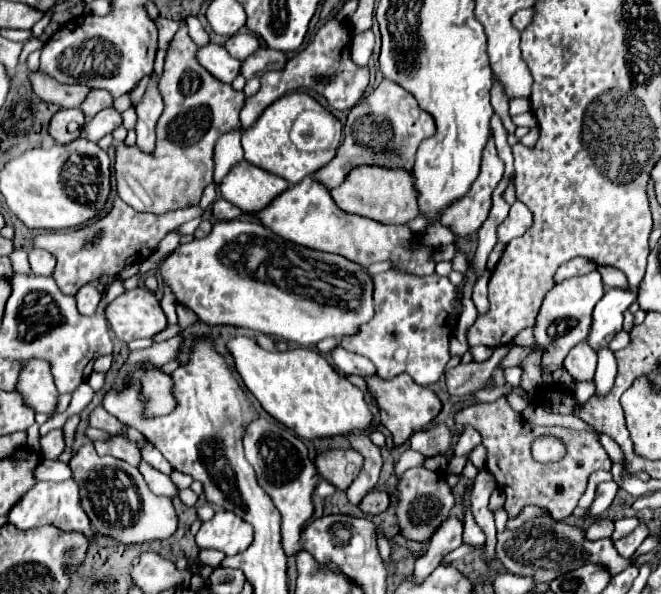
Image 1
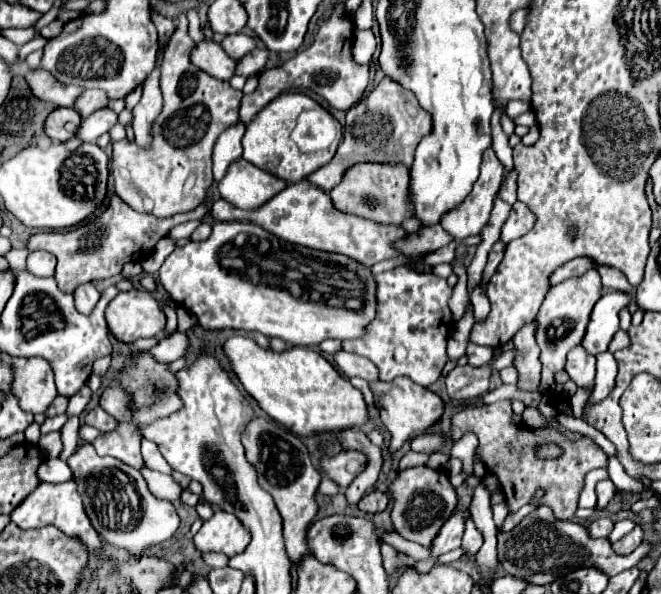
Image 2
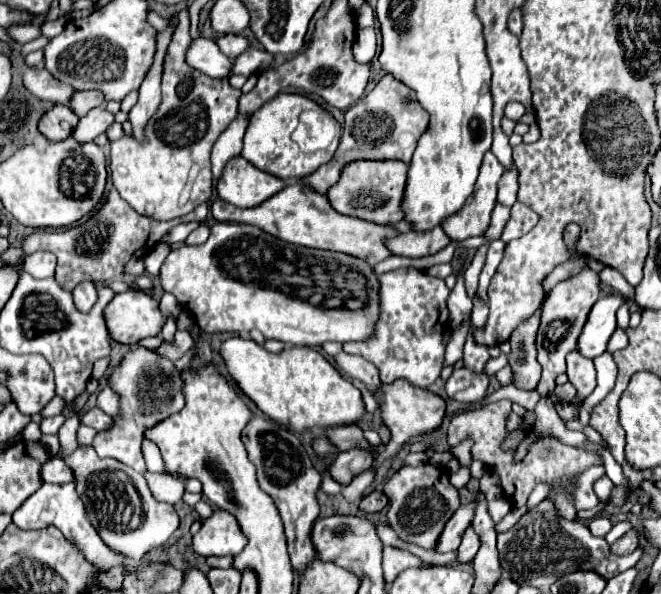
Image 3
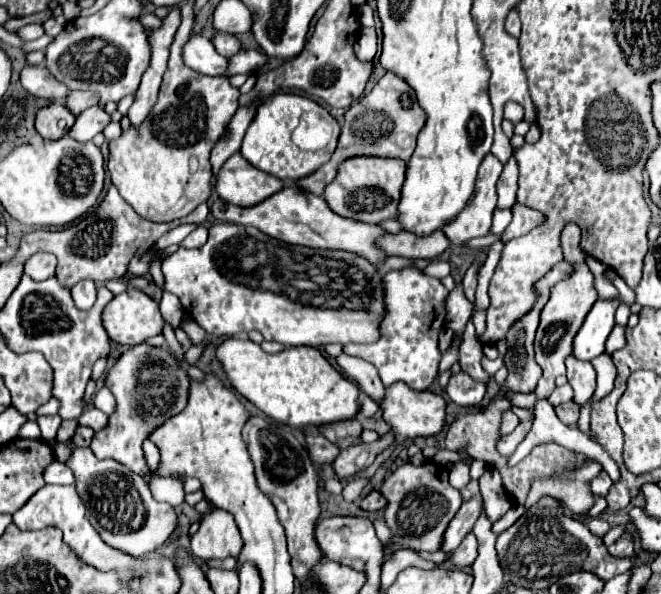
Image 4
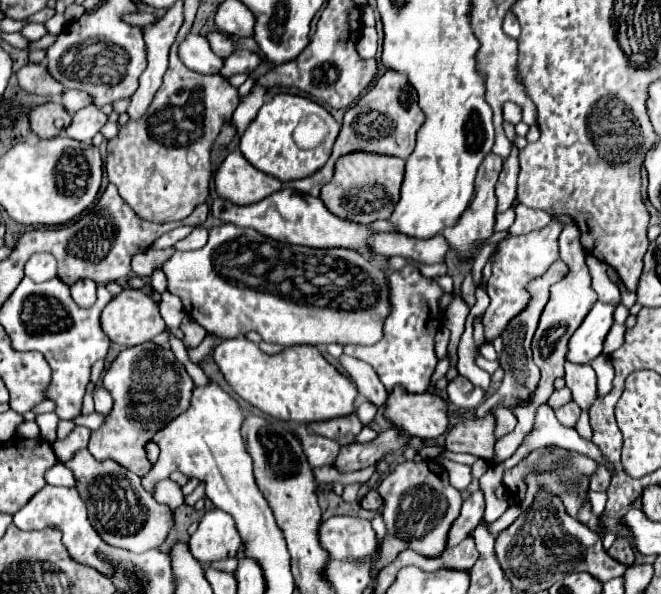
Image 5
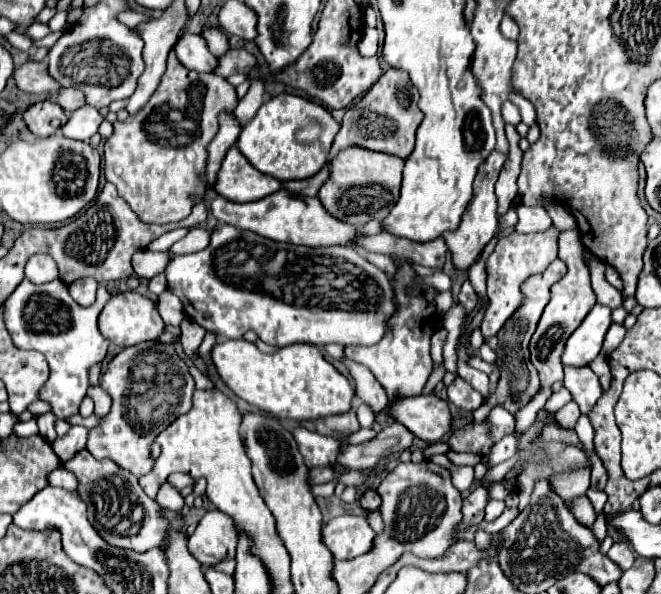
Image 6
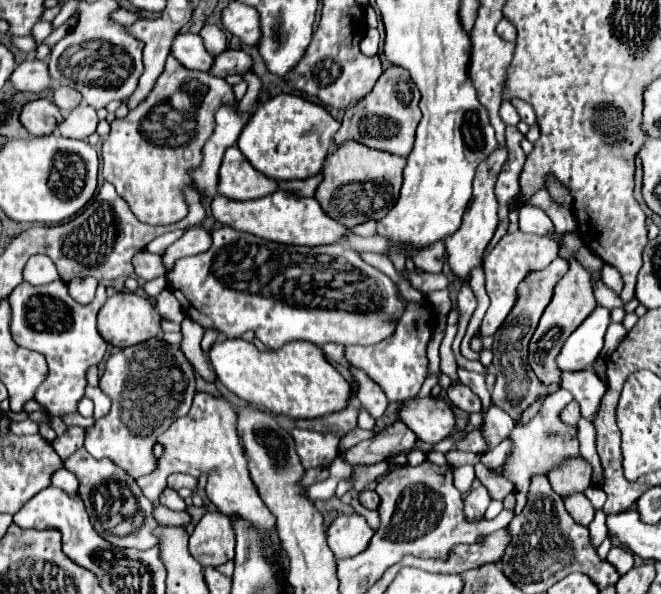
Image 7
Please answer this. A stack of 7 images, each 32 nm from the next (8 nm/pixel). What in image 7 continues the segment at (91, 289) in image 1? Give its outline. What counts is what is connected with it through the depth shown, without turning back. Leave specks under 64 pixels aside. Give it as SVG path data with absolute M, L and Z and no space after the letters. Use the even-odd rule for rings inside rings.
M76 278L76 280L68 282L68 292L76 302L90 304L94 300L96 286L98 286L98 282L92 278Z

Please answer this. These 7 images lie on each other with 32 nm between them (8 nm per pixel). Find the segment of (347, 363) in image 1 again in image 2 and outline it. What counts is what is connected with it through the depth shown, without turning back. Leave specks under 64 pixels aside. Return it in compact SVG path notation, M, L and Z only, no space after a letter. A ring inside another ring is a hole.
M340 350L334 354L334 362L348 378L358 376L358 378L364 378L366 382L378 382L378 372L376 372L374 364L364 356L348 354L348 352Z

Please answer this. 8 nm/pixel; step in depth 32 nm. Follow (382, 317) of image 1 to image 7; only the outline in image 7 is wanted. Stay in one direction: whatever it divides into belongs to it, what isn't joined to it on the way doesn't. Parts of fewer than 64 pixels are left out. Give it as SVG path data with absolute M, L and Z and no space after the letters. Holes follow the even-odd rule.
M426 302L406 304L406 312L398 320L396 332L388 338L382 340L380 344L374 346L346 346L346 360L354 366L360 368L372 382L380 384L382 392L386 394L388 402L406 402L414 398L426 380L426 344L430 342L430 314L432 310L426 306Z

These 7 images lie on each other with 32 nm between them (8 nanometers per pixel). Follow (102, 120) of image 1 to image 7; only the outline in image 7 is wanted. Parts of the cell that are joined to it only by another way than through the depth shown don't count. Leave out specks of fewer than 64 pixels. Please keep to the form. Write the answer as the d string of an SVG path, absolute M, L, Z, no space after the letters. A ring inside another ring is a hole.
M78 104L68 116L64 116L64 120L56 126L56 130L64 136L64 138L76 138L76 140L84 140L86 136L90 136L96 130L98 124L98 116L96 110L88 104Z

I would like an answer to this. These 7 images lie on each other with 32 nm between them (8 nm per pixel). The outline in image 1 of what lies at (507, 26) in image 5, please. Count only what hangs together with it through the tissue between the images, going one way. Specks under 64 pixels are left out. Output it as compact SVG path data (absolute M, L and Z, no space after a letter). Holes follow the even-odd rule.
M528 8L528 10L518 10L518 12L512 16L512 26L514 26L516 30L520 30L520 32L522 32L522 30L530 24L532 14L534 14L534 10L532 10L532 8Z

